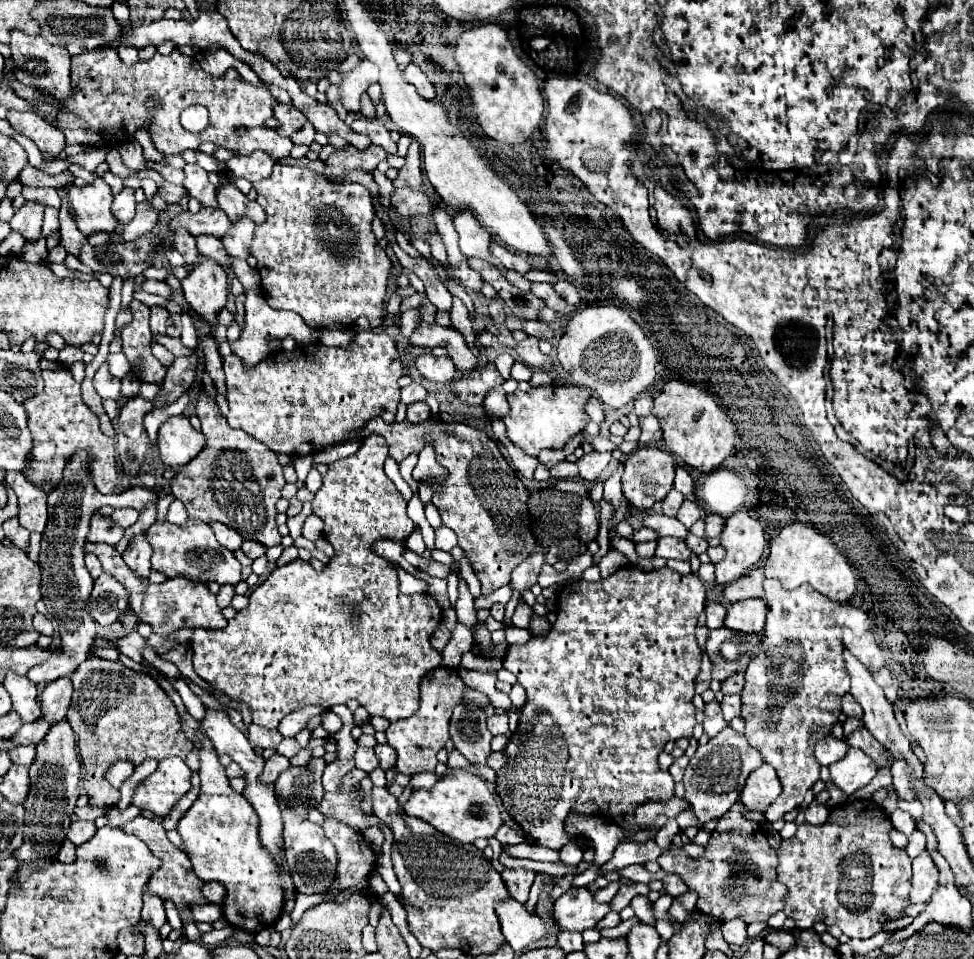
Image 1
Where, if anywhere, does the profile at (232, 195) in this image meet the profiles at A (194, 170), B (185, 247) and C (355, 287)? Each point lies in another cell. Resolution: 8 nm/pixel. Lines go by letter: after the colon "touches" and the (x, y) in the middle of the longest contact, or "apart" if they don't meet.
A: touches (216, 198)
B: apart
C: touches (264, 211)

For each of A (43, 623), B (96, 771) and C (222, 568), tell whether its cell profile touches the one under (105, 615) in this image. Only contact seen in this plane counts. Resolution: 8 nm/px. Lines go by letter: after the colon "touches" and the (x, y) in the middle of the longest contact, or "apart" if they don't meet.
A: apart
B: apart
C: apart

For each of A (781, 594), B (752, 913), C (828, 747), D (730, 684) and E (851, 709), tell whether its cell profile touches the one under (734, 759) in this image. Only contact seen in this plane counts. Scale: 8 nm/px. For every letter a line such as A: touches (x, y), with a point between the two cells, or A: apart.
A: touches (754, 747)
B: touches (728, 810)
C: apart
D: apart
E: apart

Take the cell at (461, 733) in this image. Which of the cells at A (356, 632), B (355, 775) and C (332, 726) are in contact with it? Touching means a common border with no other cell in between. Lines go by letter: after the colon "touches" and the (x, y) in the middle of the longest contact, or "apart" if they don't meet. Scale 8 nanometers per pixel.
A: apart
B: apart
C: apart

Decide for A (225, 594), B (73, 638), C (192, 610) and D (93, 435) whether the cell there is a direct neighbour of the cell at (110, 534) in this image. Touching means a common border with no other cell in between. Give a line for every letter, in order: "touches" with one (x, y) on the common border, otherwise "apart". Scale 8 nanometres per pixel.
A: apart
B: touches (89, 524)
C: touches (102, 542)
D: apart

